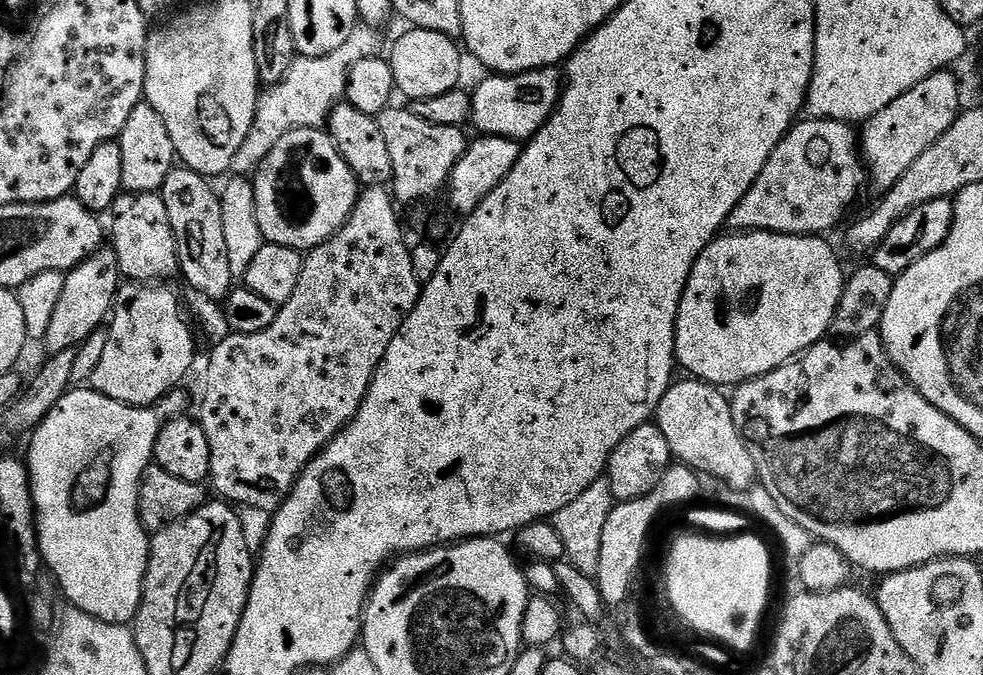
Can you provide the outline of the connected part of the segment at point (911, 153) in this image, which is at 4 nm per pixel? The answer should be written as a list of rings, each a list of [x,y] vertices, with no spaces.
[[[945,70],[930,74],[914,90],[902,94],[902,98],[894,98],[886,110],[878,110],[869,120],[864,121],[858,143],[862,159],[866,165],[866,176],[883,194],[894,186],[914,166],[914,162],[922,154],[922,150],[930,150],[950,126],[954,126],[957,116],[962,111],[960,104],[960,84],[956,81],[955,71]]]

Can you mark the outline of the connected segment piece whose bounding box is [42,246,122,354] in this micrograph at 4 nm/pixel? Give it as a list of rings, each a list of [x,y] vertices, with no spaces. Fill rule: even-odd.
[[[102,246],[94,254],[85,258],[77,268],[67,273],[62,286],[62,298],[54,308],[50,330],[46,330],[42,341],[45,353],[55,354],[62,350],[77,349],[96,332],[101,331],[109,319],[121,287],[122,277],[118,266],[118,254],[110,246]]]

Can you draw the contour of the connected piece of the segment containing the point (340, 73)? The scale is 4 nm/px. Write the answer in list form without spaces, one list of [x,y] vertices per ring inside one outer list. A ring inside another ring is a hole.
[[[364,22],[352,31],[344,45],[338,46],[338,50],[333,50],[332,53],[326,54],[322,58],[297,55],[296,60],[290,62],[290,70],[286,70],[286,76],[282,78],[282,82],[269,84],[261,91],[260,101],[256,104],[256,117],[250,126],[250,134],[246,134],[246,142],[242,142],[242,146],[238,146],[238,154],[234,154],[232,159],[231,175],[251,177],[266,158],[266,154],[270,154],[270,150],[274,150],[274,146],[278,146],[280,139],[286,134],[290,134],[290,130],[323,129],[327,125],[328,115],[335,110],[337,104],[345,99],[344,91],[348,85],[350,70],[354,70],[354,66],[358,66],[358,62],[362,62],[362,58],[381,55],[380,36],[375,31],[379,32],[371,23]]]

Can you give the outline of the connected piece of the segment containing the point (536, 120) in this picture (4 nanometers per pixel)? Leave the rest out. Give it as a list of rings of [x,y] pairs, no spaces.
[[[559,67],[555,68],[539,68],[538,70],[530,70],[529,72],[519,72],[517,76],[502,76],[499,74],[485,75],[485,80],[477,86],[476,92],[471,93],[472,97],[472,118],[470,121],[471,127],[476,127],[475,130],[482,136],[501,136],[502,138],[510,138],[511,140],[519,140],[527,142],[532,139],[532,136],[540,129],[543,124],[552,117],[553,112],[556,110],[557,104],[560,102],[560,93],[562,91],[562,72]]]

